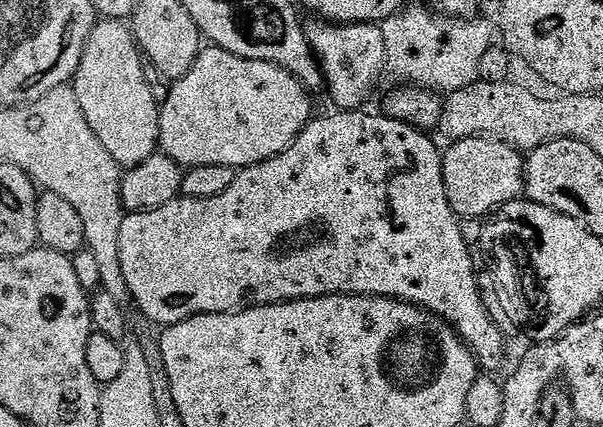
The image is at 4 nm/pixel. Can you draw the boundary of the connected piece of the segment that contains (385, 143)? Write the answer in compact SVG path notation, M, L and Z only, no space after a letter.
M334 111L331 117L315 116L283 153L241 170L232 187L221 195L212 195L212 199L179 195L172 203L156 207L156 211L126 213L120 227L120 267L124 271L124 283L128 283L131 302L135 306L138 304L139 311L147 317L143 318L155 326L165 327L205 313L239 313L241 309L257 305L279 305L282 301L303 301L309 297L327 297L337 293L352 293L355 297L391 297L418 305L442 318L474 353L474 360L479 366L483 370L494 371L502 361L507 342L484 307L480 273L474 270L474 257L470 254L473 253L472 247L464 243L464 235L460 235L460 218L448 203L442 174L443 154L440 149L438 153L433 139L423 130L385 115L377 117L366 112L370 111Z

